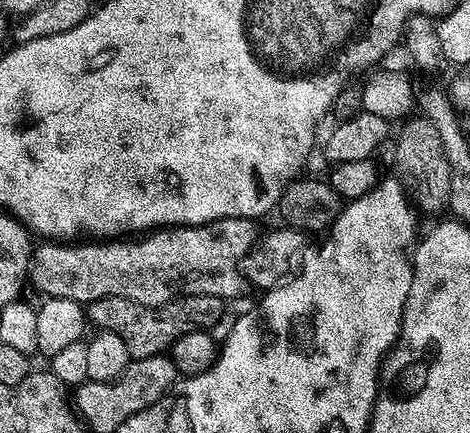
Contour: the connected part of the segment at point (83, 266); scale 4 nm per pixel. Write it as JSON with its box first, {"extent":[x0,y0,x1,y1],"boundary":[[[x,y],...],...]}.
{"extent":[28,219,259,307],"boundary":[[[217,219],[211,223],[202,223],[198,227],[164,227],[161,229],[151,230],[149,233],[143,234],[141,237],[110,237],[105,241],[90,241],[94,243],[78,243],[82,241],[42,241],[42,243],[33,248],[30,257],[30,269],[28,272],[29,286],[34,286],[36,290],[46,299],[67,299],[68,301],[76,301],[83,305],[89,305],[107,299],[108,297],[124,297],[136,301],[145,307],[163,307],[162,299],[158,299],[158,287],[162,287],[162,295],[170,295],[170,291],[178,291],[178,287],[186,287],[186,291],[198,291],[198,287],[214,287],[214,271],[218,271],[218,267],[235,267],[241,264],[242,258],[250,252],[250,248],[254,246],[259,238],[259,224],[252,219]]]}

